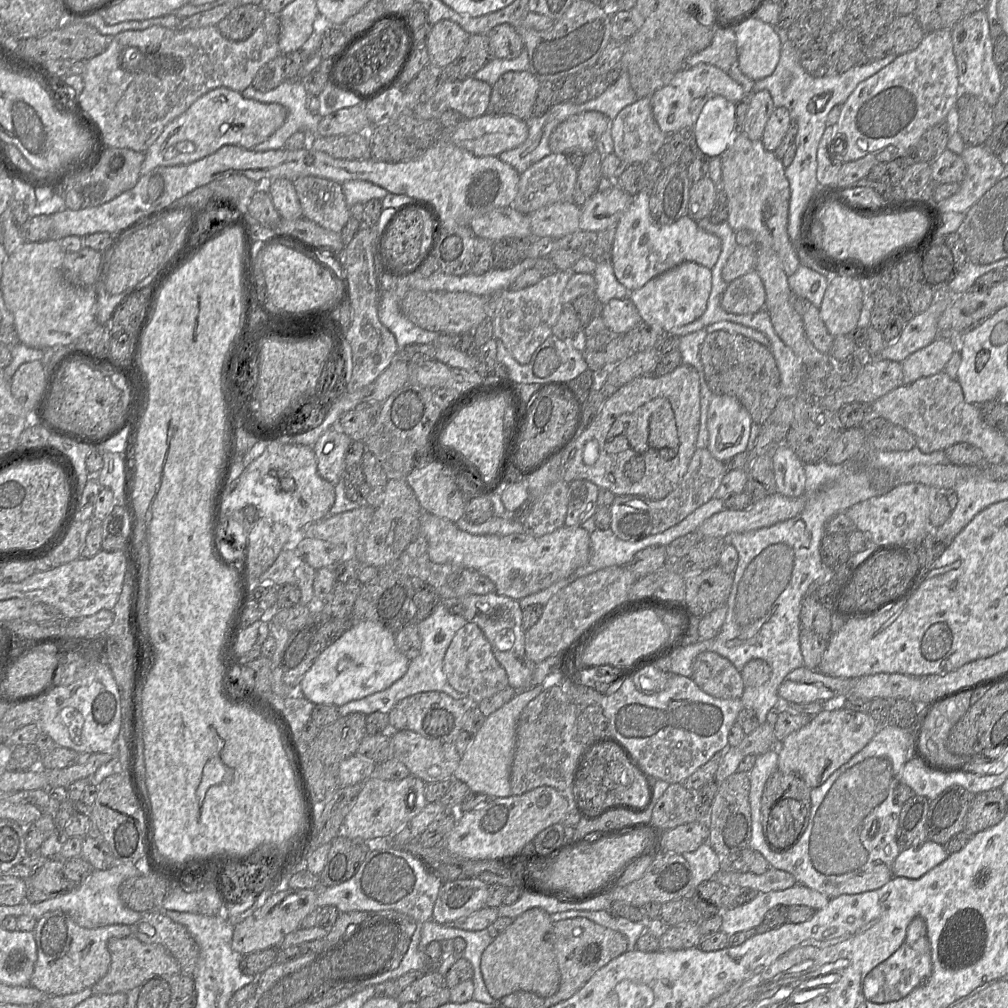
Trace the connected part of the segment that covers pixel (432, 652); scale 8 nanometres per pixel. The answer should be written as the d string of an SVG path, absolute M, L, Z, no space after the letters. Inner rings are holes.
M439 603L433 613L418 623L418 631L421 638L421 651L418 656L409 661L406 673L387 689L376 692L359 700L353 700L338 707L339 717L352 713L369 715L375 711L389 713L390 710L402 699L422 692L444 692L454 699L467 700L467 696L454 689L443 669L446 651L456 632L467 623L466 618L460 614L453 614Z

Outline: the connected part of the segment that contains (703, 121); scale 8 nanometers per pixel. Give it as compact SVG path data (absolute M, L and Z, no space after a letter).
M715 98L702 109L693 130L695 142L703 156L719 157L726 153L739 134L733 102Z

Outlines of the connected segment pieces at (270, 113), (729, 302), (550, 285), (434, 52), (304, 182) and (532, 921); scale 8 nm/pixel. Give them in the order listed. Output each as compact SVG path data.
M226 87L212 89L164 127L157 140L144 152L141 176L160 166L193 163L213 154L224 145L253 149L277 131L287 115L287 109L280 104L246 99L240 92Z
M756 270L728 284L721 298L721 307L728 313L746 315L765 308L766 292Z
M557 270L533 286L519 290L507 289L490 296L493 338L500 339L518 363L527 364L537 348L552 335L553 327L565 308L561 300L563 291L573 273L573 270Z
M443 19L432 25L426 44L429 63L444 68L463 50L469 34L456 22Z
M314 176L293 182L303 217L321 227L341 233L350 218L350 209L341 184Z
M531 908L514 918L512 924L483 951L480 970L489 994L496 1000L517 991L530 991L541 996L554 995L560 985L560 972L552 944L551 915Z

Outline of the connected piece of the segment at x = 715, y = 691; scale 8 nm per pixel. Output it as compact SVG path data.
M702 652L695 658L692 679L704 692L720 699L741 699L745 690L736 667L715 652Z

